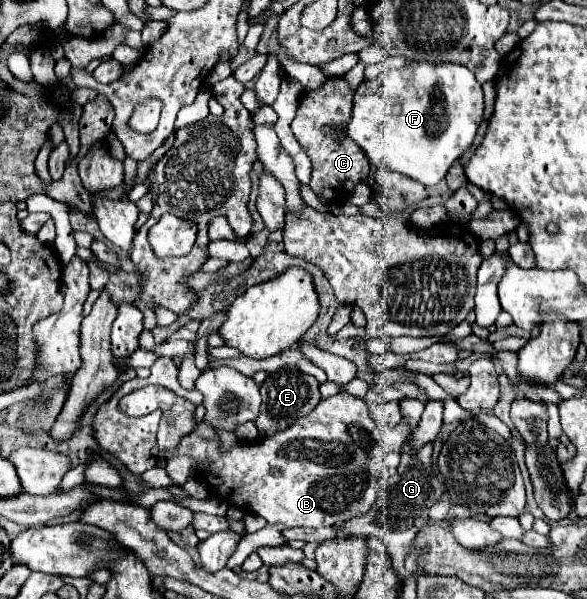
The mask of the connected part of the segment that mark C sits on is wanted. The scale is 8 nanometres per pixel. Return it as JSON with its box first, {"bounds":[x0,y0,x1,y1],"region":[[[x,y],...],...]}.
{"bounds":[290,78,370,202],"region":[[[328,78],[328,82],[318,92],[304,92],[300,98],[300,106],[296,110],[296,116],[290,124],[296,140],[302,144],[306,154],[312,160],[312,182],[310,188],[326,202],[342,202],[346,200],[354,186],[364,182],[368,178],[370,164],[364,156],[364,152],[354,144],[348,136],[340,142],[330,140],[322,134],[322,126],[326,124],[346,124],[350,120],[350,108],[352,108],[352,90],[344,78]]]}

